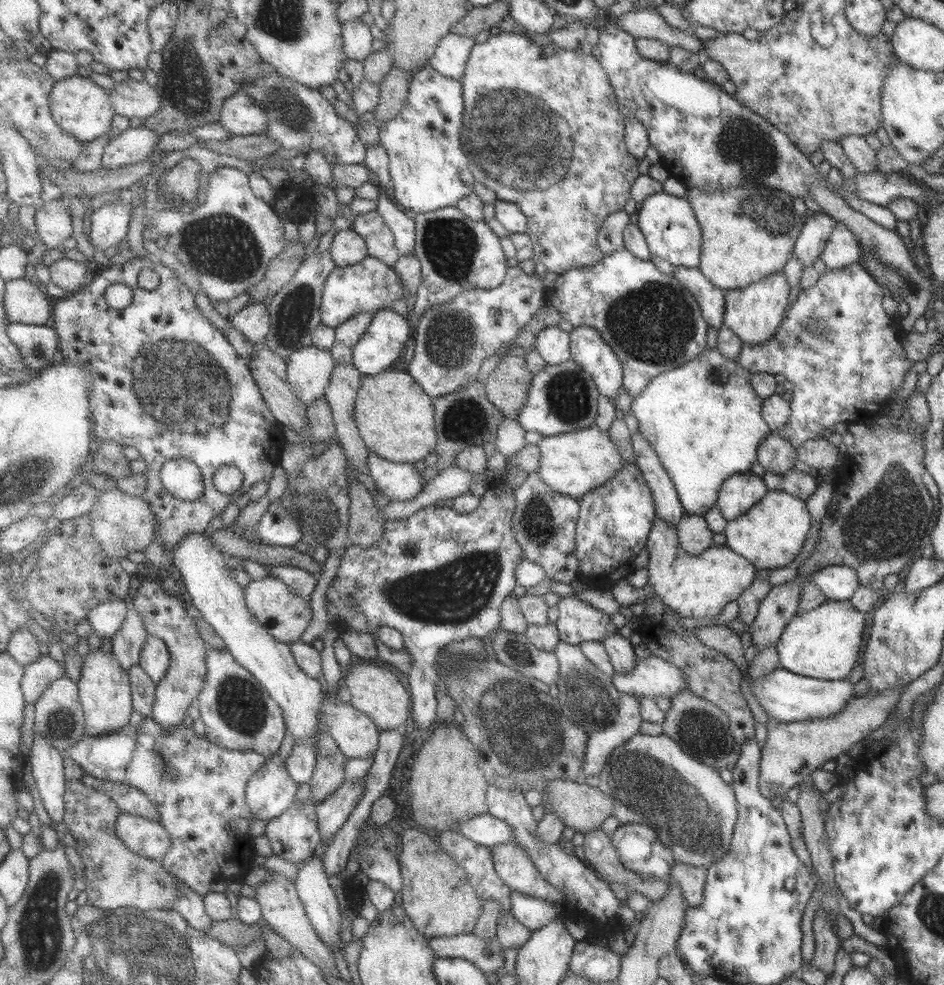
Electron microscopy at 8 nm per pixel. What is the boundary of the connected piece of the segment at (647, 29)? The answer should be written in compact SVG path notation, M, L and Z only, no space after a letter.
M654 7L627 12L618 18L613 17L610 24L627 31L627 34L633 35L634 38L654 39L669 48L677 46L695 55L701 54L704 44L689 29L681 31L681 29L670 28Z

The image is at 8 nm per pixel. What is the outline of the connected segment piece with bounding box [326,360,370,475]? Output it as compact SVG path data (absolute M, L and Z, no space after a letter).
M351 360L349 363L339 363L335 367L335 374L331 379L330 388L327 389L326 398L331 404L336 422L336 429L338 430L338 438L340 443L344 446L349 460L349 466L353 466L355 471L359 473L367 473L368 470L368 455L369 447L363 442L364 438L358 428L355 418L356 400L361 388L361 380L363 380L362 372L353 364Z

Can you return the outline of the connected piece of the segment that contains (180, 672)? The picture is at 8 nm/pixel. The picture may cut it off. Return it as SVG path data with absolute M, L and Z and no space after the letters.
M162 580L143 582L135 596L135 607L138 614L143 617L148 634L161 637L171 651L171 666L167 671L167 676L157 685L152 717L166 728L181 726L183 720L187 718L189 706L197 705L199 693L203 692L203 687L207 685L207 673L209 673L207 655L211 647L203 640L195 618L187 614L185 602L181 600L180 595L167 592Z

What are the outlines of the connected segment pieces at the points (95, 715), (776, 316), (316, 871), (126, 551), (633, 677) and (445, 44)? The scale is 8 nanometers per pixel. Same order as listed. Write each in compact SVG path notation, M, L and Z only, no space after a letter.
M97 652L89 653L84 657L82 676L78 680L81 702L86 711L87 734L111 734L129 725L133 716L133 692L129 672L123 668L122 663L115 658L115 653Z
M782 270L769 274L757 282L737 288L724 291L724 316L723 324L727 326L742 343L763 344L769 338L773 338L775 330L779 328L785 308L787 308L787 296L789 294L789 284Z
M319 853L311 855L306 861L299 864L295 884L301 896L303 906L305 906L307 914L319 934L319 937L329 947L339 948L343 951L345 946L341 944L341 908L339 908L339 898L337 892L331 888L329 884L329 875L325 869L324 859Z
M111 485L97 496L90 518L93 519L95 539L115 560L128 558L131 552L145 551L156 540L156 518L149 502L144 496L131 496L122 492L116 485Z
M658 656L637 659L631 671L613 673L613 686L623 694L655 698L673 696L686 690L685 674Z
M451 32L442 39L429 64L449 78L464 81L475 46L475 38Z

